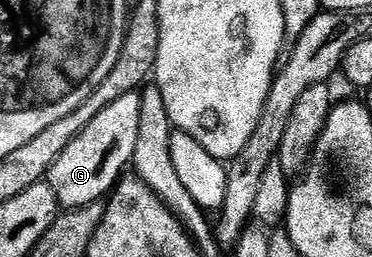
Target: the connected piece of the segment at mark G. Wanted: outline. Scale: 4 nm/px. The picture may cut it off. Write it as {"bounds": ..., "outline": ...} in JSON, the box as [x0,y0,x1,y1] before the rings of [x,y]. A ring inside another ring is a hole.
{"bounds":[48,93,141,211],"outline":[[[141,93],[120,96],[116,104],[104,108],[64,152],[52,164],[48,181],[63,211],[79,210],[93,202],[102,202],[118,185],[134,161],[136,152],[136,132],[140,132]]]}

